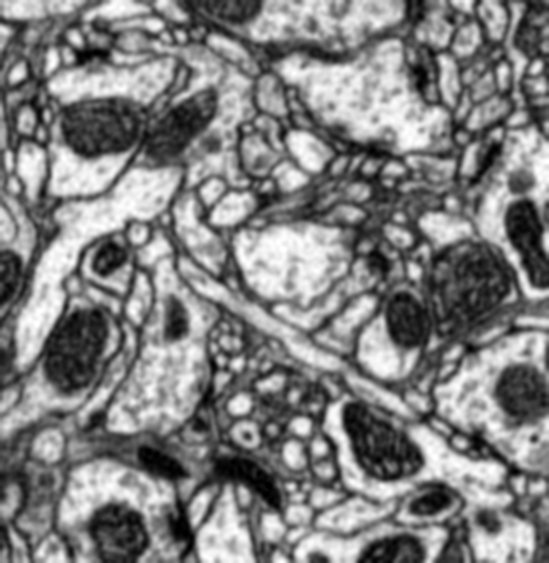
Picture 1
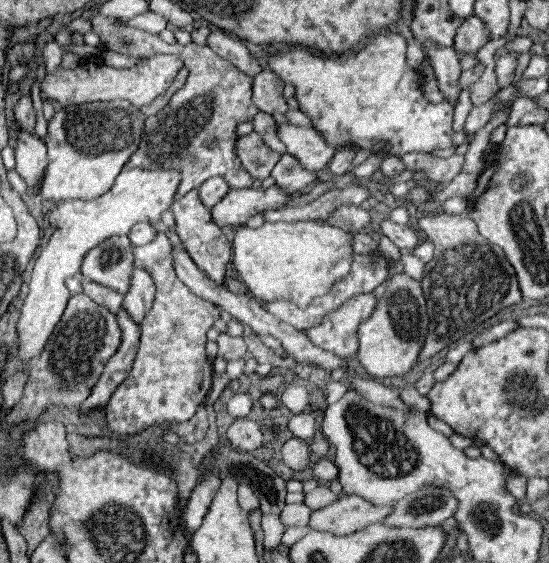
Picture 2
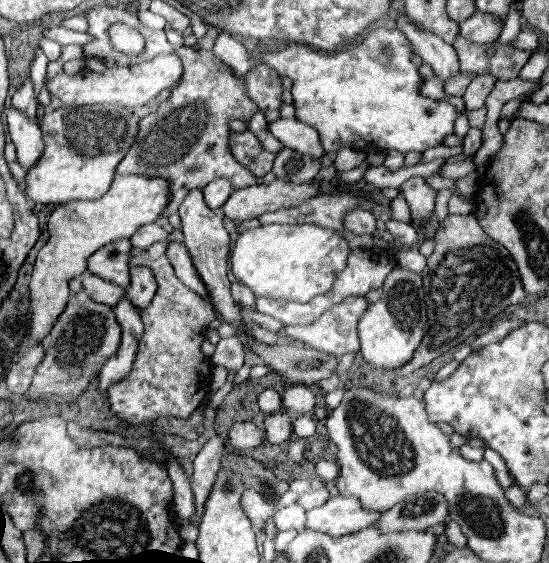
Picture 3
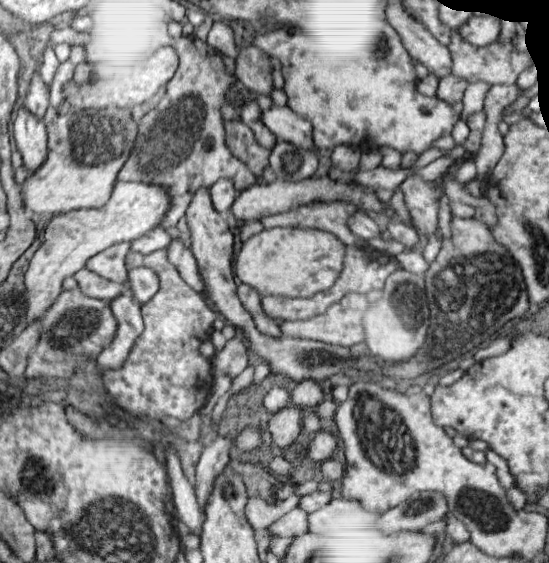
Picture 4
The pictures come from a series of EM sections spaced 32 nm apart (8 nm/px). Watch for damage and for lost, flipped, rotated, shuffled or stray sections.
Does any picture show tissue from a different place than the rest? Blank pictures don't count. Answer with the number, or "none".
none

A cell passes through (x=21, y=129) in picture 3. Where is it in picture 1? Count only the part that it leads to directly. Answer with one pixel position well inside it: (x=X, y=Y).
(x=31, y=156)

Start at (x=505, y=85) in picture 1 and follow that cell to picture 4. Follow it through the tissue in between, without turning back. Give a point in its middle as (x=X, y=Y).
(x=499, y=65)

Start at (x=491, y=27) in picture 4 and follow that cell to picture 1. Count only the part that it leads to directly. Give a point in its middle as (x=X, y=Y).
(x=468, y=39)

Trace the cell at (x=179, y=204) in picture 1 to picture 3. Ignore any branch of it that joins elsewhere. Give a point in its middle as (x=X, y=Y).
(x=206, y=239)

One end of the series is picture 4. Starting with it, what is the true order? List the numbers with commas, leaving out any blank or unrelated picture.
4, 3, 2, 1

